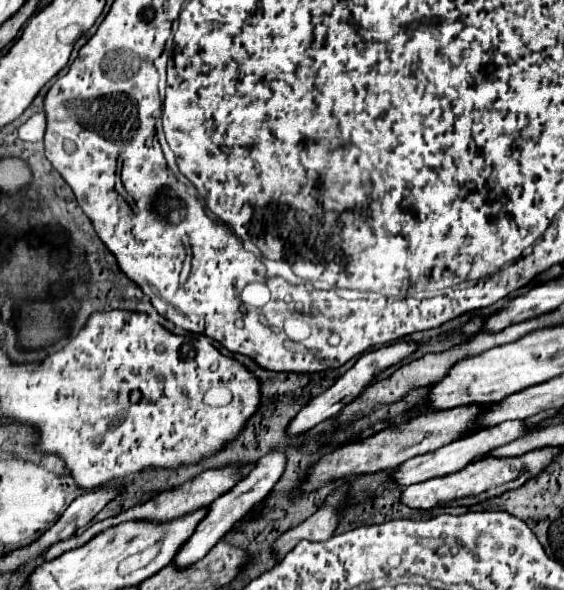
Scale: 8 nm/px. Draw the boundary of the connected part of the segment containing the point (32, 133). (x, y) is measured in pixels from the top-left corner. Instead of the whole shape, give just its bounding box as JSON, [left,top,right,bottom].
[19,113,45,141]

